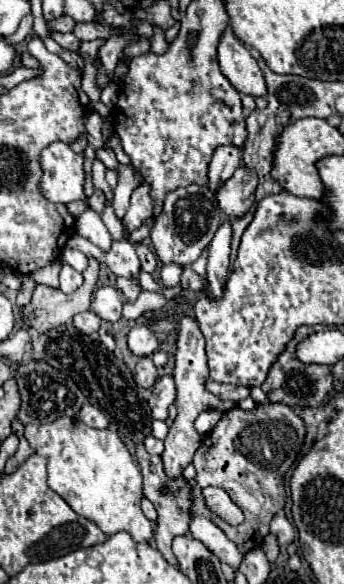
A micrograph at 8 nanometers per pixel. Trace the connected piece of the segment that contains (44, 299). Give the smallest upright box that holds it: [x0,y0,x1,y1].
[20,258,98,334]

